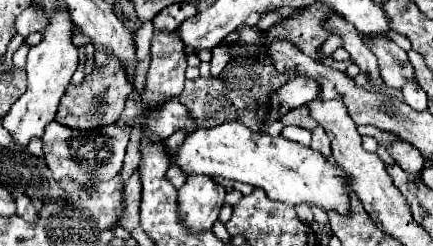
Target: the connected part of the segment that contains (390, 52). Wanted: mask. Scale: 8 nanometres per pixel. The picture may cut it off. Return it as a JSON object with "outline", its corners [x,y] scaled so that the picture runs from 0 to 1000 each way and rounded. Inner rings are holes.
{"outline":[[[880,150],[880,159],[852,159],[852,199],[866,215],[880,280],[880,313],[894,337],[894,354],[931,362],[945,329],[958,337],[954,272],[940,240],[940,215],[917,191],[908,167]]]}

